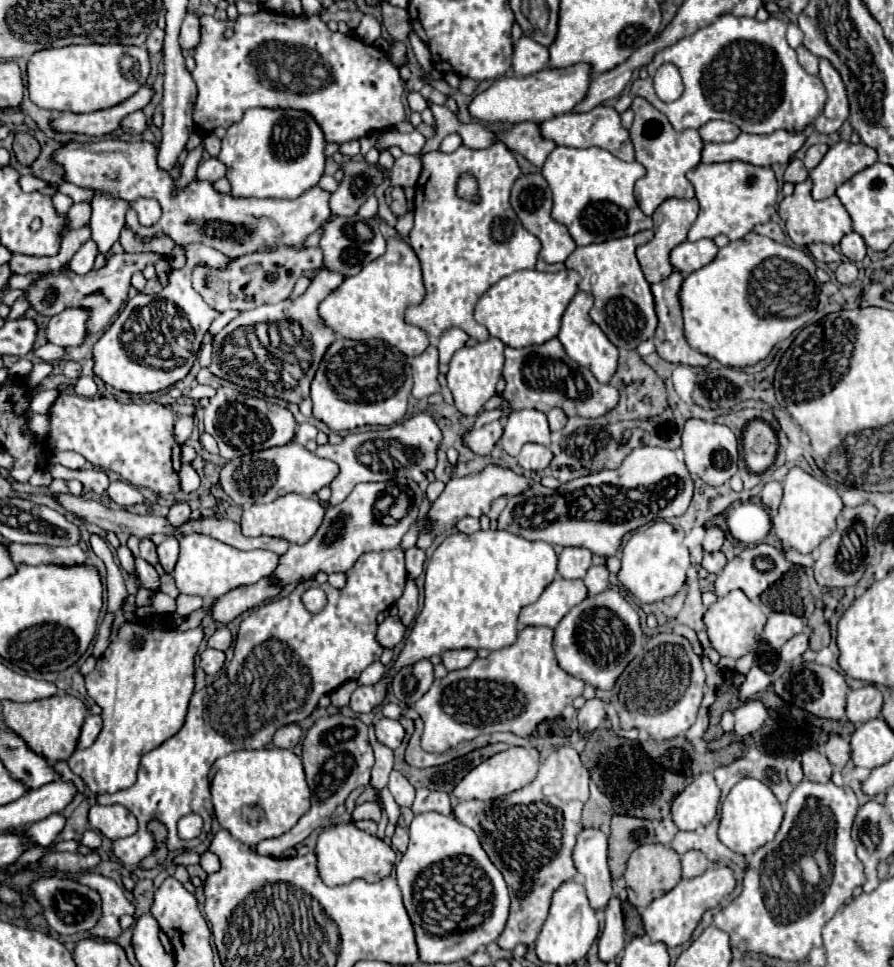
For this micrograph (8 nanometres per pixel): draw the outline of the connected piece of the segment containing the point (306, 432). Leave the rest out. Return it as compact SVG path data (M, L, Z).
M300 424L300 426L298 426L298 432L296 432L296 436L294 436L294 442L306 444L308 440L314 440L316 434L318 434L316 426L312 426L312 424Z

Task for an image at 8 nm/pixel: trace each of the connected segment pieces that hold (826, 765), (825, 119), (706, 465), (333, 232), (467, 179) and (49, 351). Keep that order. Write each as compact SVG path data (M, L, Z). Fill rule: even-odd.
M808 750L802 754L802 770L812 782L828 782L832 776L832 764L818 750Z
M826 58L820 60L820 78L826 86L828 100L826 100L826 106L824 106L822 114L814 120L814 128L822 134L832 134L850 116L850 104L848 104L846 86L842 82L842 76L838 74L838 70Z
M696 418L688 420L682 432L682 452L690 474L702 478L710 486L722 486L736 474L738 442L734 432L728 426L722 426L716 422L704 422Z
M334 216L326 224L322 224L322 238L318 242L322 250L322 266L330 272L338 272L342 276L354 276L362 270L362 264L368 264L384 254L386 240L378 230L378 222L374 218L362 220L360 216Z
M462 174L460 182L458 182L458 194L466 200L478 200L476 196L476 178L472 174Z
M46 342L42 348L34 350L34 356L38 356L38 358L44 360L44 362L56 362L56 360L60 360L62 356L66 356L66 348L54 346L54 344L48 344L48 342Z

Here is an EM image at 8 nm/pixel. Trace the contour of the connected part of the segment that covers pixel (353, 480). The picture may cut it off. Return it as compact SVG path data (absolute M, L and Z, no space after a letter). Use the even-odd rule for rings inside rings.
M416 414L406 422L394 424L384 430L368 430L362 434L348 434L342 444L326 444L316 448L316 456L328 458L338 464L340 472L330 482L332 498L330 504L340 504L356 484L360 482L380 482L392 480L396 476L408 476L416 482L424 480L424 470L432 470L436 466L436 448L442 440L442 432L436 422L428 414Z

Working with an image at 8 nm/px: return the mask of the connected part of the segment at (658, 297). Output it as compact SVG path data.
M674 270L668 278L664 278L658 284L652 284L652 294L654 294L654 304L656 304L656 316L658 316L658 328L656 334L652 338L656 352L662 360L666 362L676 362L676 364L690 364L690 366L708 366L710 358L696 352L694 348L690 348L690 344L684 340L684 328L682 328L682 312L680 312L680 300L678 300L678 292L680 292L680 284L682 284L684 276Z

